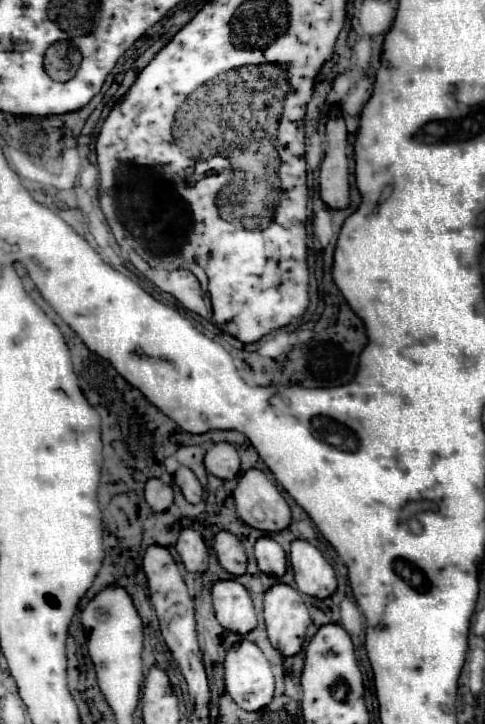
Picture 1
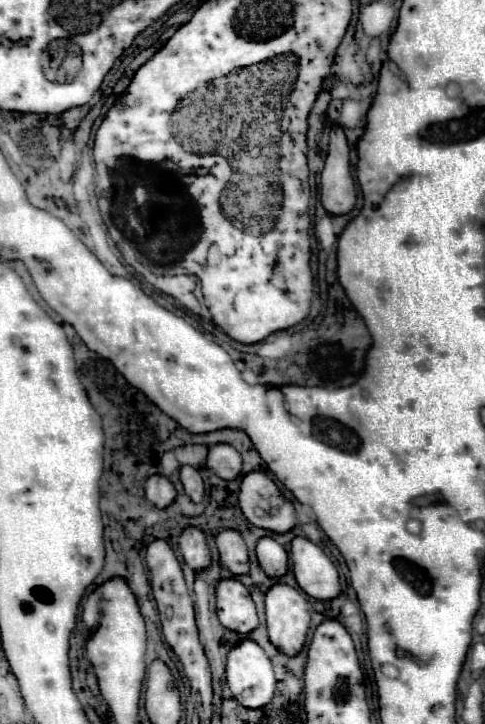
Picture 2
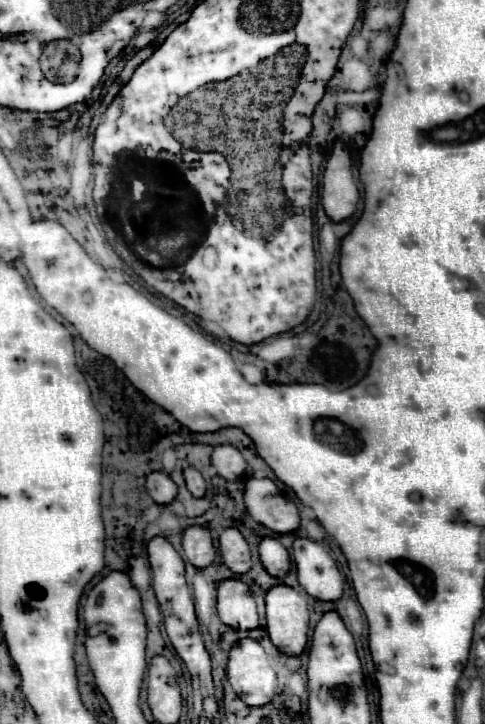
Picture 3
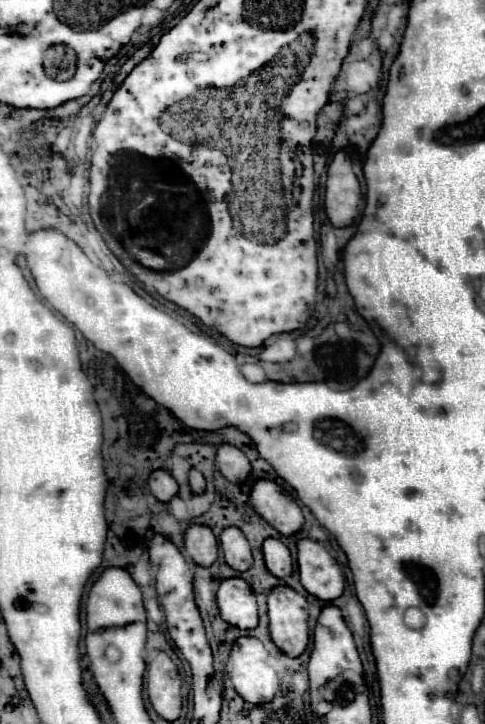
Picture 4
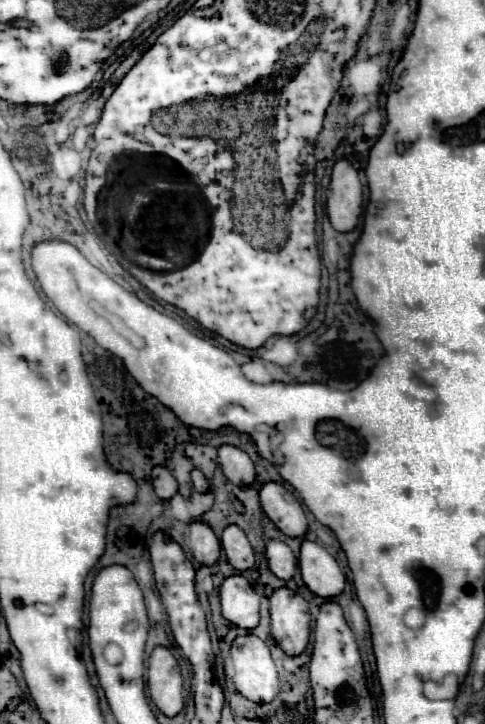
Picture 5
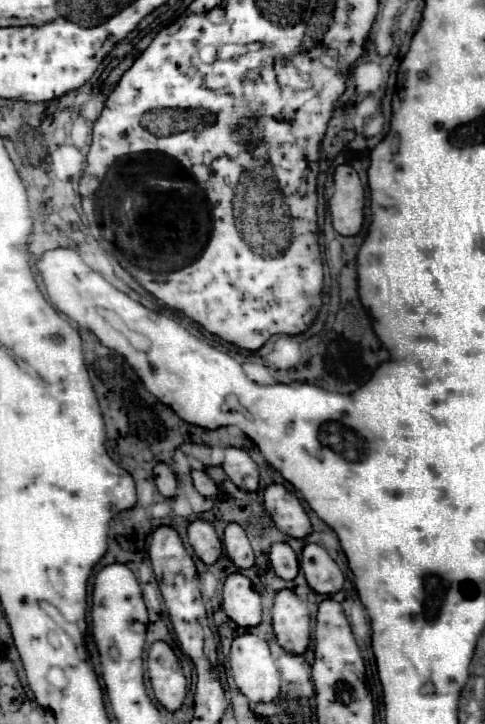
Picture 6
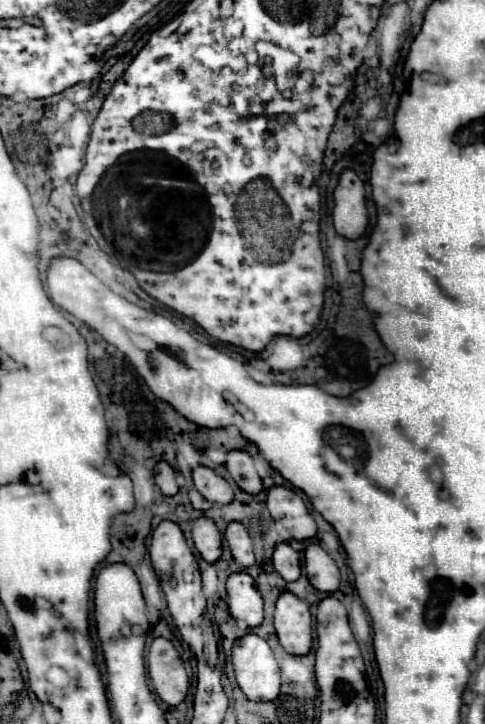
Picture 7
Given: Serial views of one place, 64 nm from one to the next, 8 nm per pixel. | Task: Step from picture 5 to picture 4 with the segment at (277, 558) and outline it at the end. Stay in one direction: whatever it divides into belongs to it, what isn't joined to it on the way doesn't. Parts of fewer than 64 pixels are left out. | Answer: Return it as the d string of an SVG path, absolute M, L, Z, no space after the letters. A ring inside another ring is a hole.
M268 538L262 546L262 552L264 552L264 562L266 562L266 568L276 576L276 578L286 578L290 576L294 564L292 564L292 556L290 556L290 550L286 544L282 544L280 540L276 538Z

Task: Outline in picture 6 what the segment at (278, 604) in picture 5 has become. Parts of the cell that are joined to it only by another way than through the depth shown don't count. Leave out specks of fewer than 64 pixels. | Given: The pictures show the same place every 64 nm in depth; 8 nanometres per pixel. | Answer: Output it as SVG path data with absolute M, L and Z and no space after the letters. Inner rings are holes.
M280 590L272 608L274 634L290 654L304 654L310 642L310 610L292 590Z

